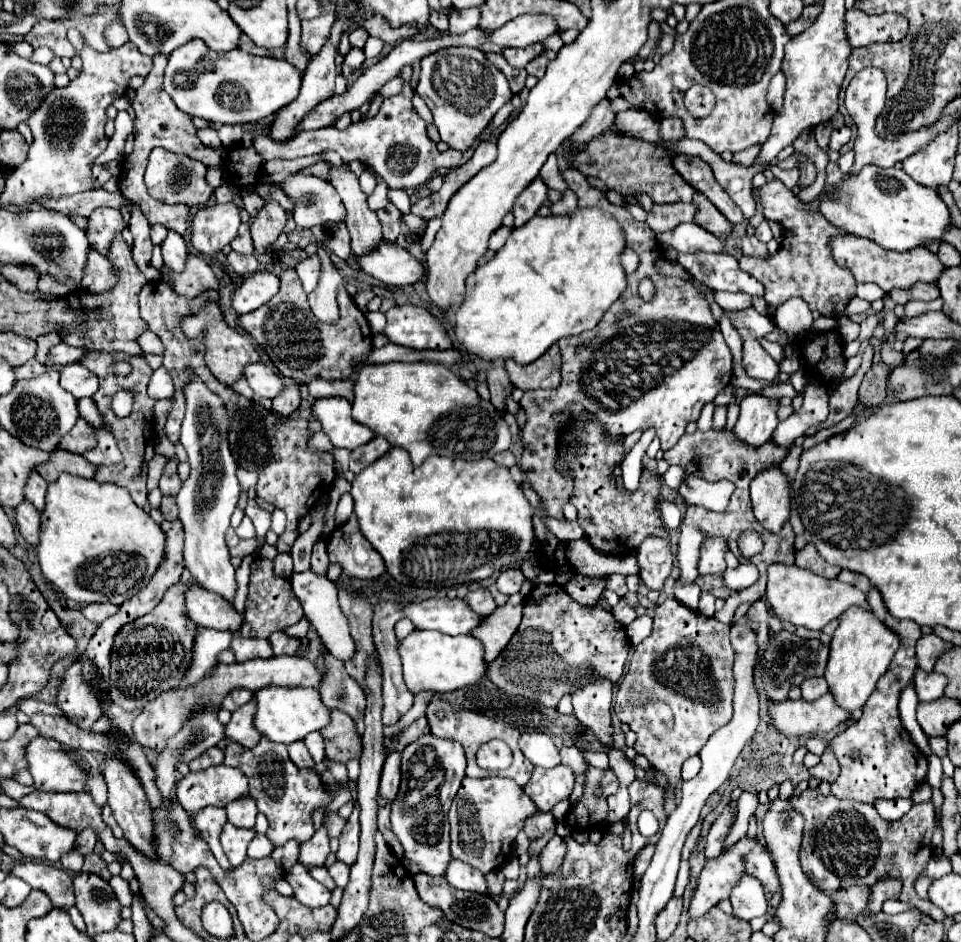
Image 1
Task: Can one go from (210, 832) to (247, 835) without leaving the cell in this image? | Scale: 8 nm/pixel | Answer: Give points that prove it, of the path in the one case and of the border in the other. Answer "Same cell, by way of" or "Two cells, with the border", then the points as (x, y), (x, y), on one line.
Two cells, with the border (228, 821), (221, 832), (220, 838), (223, 850), (230, 863)

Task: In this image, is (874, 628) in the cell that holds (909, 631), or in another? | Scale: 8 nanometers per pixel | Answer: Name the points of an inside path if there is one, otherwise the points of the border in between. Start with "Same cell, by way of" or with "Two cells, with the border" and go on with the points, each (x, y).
Two cells, with the border (864, 707), (867, 700), (872, 696), (879, 678), (889, 669), (901, 643), (898, 632), (889, 628), (872, 609)

